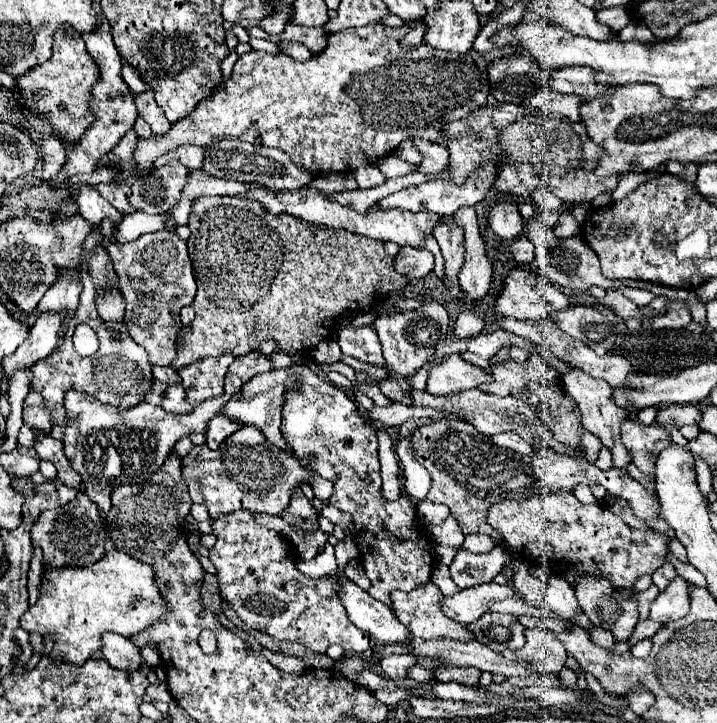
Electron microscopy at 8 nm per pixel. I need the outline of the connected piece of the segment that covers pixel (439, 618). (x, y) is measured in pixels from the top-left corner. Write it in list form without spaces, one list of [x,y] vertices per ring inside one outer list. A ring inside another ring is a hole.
[[[428,582],[420,588],[414,588],[412,592],[400,592],[400,590],[392,592],[392,610],[400,618],[400,622],[408,626],[412,636],[418,636],[424,640],[434,640],[434,638],[474,640],[468,626],[464,626],[456,620],[448,620],[448,616],[444,616],[442,608],[440,608],[440,600],[442,600],[442,592],[438,590],[438,586],[434,582]]]

